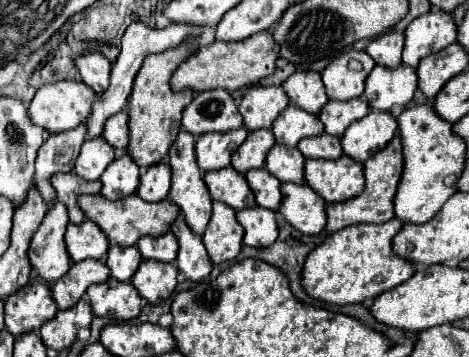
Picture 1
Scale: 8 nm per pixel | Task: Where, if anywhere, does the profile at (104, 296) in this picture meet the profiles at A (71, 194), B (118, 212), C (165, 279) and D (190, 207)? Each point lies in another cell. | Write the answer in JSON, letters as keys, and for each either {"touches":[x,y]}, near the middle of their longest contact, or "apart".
{"A":"apart","B":"apart","C":{"touches":[135,289]},"D":"apart"}

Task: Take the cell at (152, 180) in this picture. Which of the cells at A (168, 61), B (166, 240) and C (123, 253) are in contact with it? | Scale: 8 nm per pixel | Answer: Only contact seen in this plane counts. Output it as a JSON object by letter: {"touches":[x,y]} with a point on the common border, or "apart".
{"A":{"touches":[150,166]},"B":"apart","C":"apart"}

